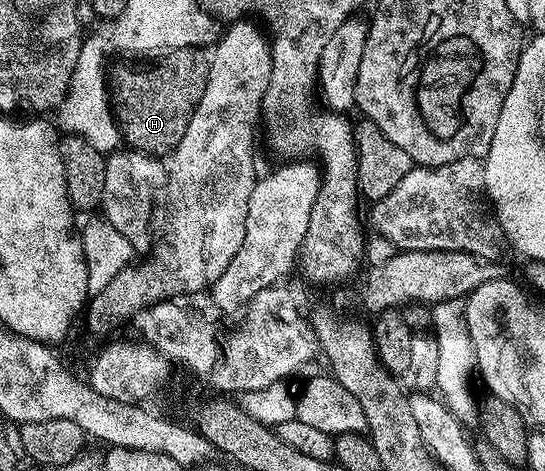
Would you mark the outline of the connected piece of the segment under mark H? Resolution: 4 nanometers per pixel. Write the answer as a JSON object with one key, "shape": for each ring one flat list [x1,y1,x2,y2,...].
{"shape":[[176,47,155,59,145,60,148,61,145,65,132,65,129,69,120,69,113,77,111,74,110,97,114,102,120,137,128,140,133,150,150,153,158,158,175,153,178,143,182,143,182,135,186,135,186,127,190,127,190,119,202,99,202,91,206,91,209,60,209,54,204,49]]}

